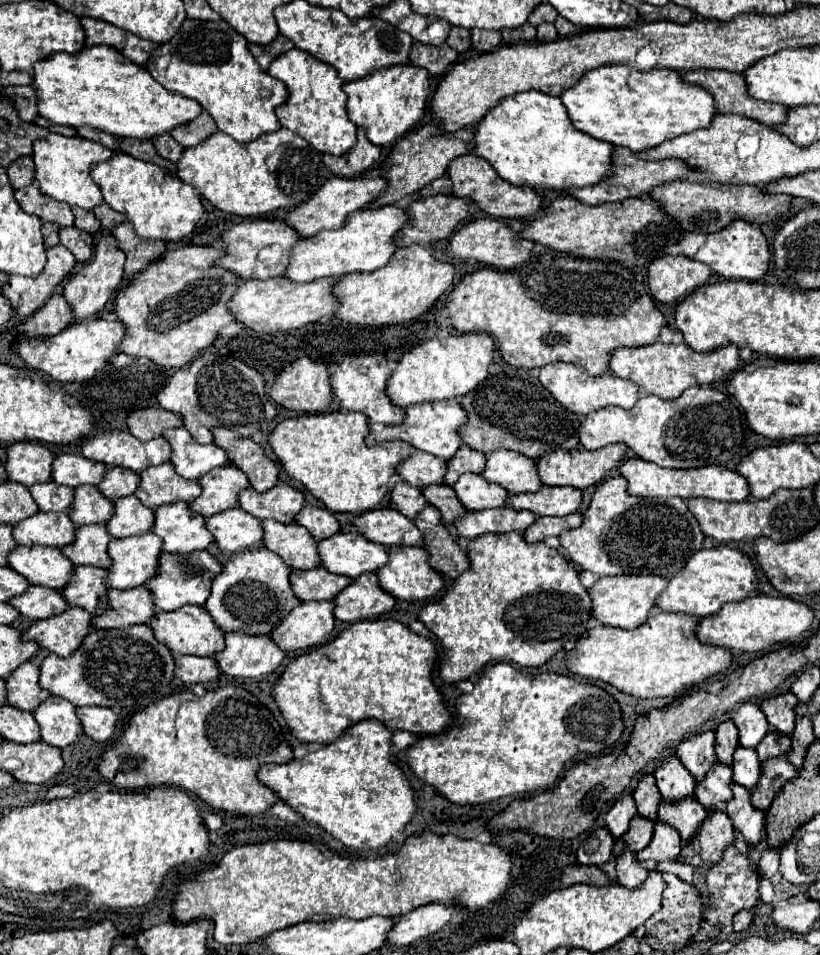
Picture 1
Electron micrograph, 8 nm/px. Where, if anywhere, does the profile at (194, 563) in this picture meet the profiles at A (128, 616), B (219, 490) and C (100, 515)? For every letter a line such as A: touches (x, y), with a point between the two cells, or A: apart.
A: touches (151, 597)
B: apart
C: apart

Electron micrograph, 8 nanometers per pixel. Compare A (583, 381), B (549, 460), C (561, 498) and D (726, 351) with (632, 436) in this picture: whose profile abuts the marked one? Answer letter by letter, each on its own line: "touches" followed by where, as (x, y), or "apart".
A: touches (613, 405)
B: touches (607, 445)
C: apart
D: touches (675, 397)

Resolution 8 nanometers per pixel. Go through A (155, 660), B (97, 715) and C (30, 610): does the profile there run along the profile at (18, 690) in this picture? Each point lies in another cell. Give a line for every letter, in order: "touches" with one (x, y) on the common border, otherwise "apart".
A: touches (38, 682)
B: apart
C: apart

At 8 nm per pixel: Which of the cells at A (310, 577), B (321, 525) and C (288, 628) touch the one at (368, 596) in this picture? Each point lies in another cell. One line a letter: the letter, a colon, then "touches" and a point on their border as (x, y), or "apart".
A: touches (341, 589)
B: apart
C: touches (332, 610)

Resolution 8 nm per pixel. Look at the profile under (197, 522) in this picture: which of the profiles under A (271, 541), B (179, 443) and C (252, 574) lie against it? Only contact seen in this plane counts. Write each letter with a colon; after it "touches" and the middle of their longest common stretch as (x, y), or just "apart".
A: apart
B: apart
C: apart

